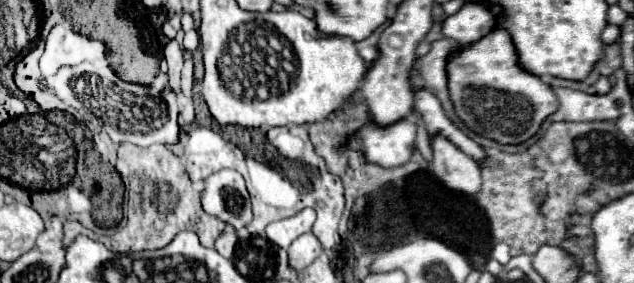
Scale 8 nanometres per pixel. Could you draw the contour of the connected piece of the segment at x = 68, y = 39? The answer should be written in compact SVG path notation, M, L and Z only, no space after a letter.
M71 22L53 28L45 42L45 54L41 62L45 72L40 68L39 72L47 92L47 82L55 78L61 66L89 66L89 70L97 70L97 74L116 74L106 60L105 44L93 36L79 34Z

